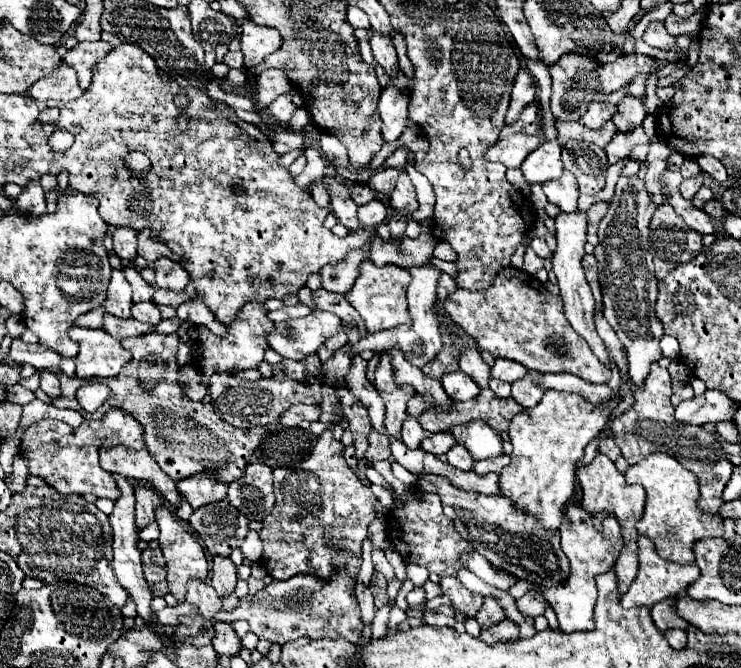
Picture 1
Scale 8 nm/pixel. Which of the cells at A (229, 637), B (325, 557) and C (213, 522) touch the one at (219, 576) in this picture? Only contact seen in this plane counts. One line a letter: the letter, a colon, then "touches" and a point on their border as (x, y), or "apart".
A: apart
B: apart
C: touches (219, 555)

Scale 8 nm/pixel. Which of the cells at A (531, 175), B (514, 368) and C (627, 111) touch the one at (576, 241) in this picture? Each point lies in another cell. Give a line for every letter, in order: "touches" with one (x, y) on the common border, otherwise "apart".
A: apart
B: apart
C: apart

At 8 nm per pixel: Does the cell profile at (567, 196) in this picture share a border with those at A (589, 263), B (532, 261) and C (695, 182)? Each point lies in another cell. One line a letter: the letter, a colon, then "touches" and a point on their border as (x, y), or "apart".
A: apart
B: apart
C: apart

